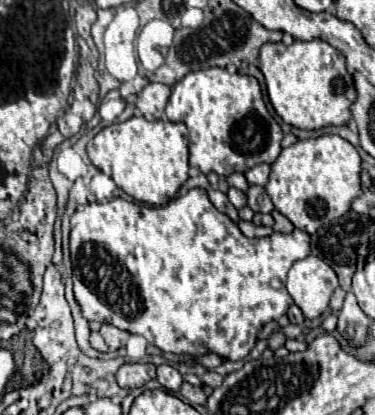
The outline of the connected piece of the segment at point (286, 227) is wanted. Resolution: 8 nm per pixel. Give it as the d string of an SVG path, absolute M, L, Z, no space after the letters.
M273 211L271 213L273 215L273 219L275 219L275 225L273 225L273 231L281 231L281 233L289 233L289 231L293 231L295 227L293 227L293 223L287 219L287 217L283 217L279 211Z

